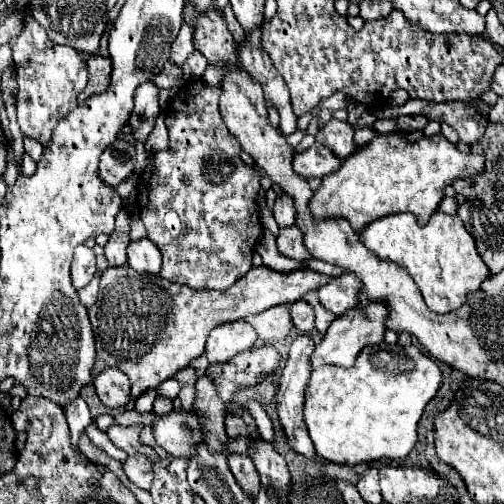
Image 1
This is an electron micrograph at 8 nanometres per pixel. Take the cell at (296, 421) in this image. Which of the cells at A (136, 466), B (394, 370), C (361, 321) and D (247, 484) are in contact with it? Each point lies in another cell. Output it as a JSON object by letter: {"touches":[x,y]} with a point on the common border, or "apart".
{"A":"apart","B":{"touches":[303,419]},"C":{"touches":[311,355]},"D":"apart"}

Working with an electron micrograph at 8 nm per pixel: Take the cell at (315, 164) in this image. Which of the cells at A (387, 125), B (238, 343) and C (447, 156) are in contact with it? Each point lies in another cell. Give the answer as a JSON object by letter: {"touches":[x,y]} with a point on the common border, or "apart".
{"A":"apart","B":"apart","C":{"touches":[334,170]}}

